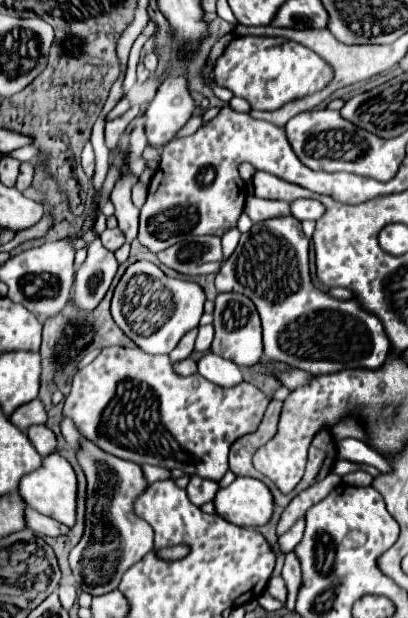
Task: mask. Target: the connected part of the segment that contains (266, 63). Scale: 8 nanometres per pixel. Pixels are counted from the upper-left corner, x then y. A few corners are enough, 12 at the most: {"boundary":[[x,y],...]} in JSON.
{"boundary":[[234,38],[214,82],[276,110],[332,70],[286,38]]}

